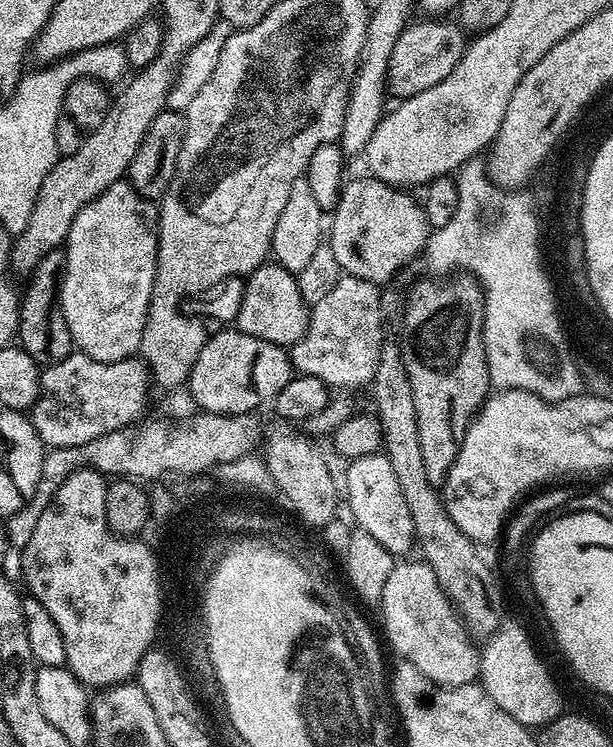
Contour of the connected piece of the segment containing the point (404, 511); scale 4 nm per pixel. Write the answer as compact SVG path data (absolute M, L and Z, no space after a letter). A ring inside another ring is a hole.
M375 452L351 461L347 467L348 473L345 474L344 480L348 483L348 508L352 511L353 518L356 519L355 527L359 531L370 534L370 538L378 538L378 542L382 542L382 546L386 546L386 550L390 550L393 557L400 558L408 554L403 554L403 552L414 548L416 539L414 518L410 518L410 506L406 506L406 498L402 495L402 486L398 486L398 477L394 474L394 466L390 466L387 456Z

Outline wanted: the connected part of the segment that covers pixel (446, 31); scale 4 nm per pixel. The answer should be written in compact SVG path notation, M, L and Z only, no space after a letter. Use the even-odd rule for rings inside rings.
M424 18L424 21L409 23L404 28L398 41L394 44L386 81L387 89L391 95L393 93L396 96L395 99L410 98L420 94L420 92L424 92L424 90L428 90L428 88L432 88L438 82L442 82L446 78L446 74L450 74L450 70L454 70L454 66L458 66L458 62L464 57L466 36L459 23L452 22L452 24L447 24L448 22L444 18Z

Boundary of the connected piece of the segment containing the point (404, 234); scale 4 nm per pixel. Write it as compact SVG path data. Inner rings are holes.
M373 176L365 177L345 183L332 212L328 243L345 275L382 286L425 249L432 229L423 205L408 195L411 193Z

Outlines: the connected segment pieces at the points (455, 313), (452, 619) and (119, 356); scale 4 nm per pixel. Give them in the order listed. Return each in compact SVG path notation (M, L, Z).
M456 274L448 279L452 278L453 280L448 280L445 284L440 285L436 285L432 280L420 280L413 286L412 293L409 294L408 301L404 304L404 317L400 320L400 340L398 339L400 357L406 366L406 374L410 380L410 390L414 392L414 414L418 418L418 446L422 446L422 462L426 462L426 474L434 485L439 485L444 477L448 475L450 466L456 461L456 455L462 446L464 436L468 433L468 425L472 423L473 416L483 408L484 401L490 395L487 356L483 342L484 290L480 286L480 281L474 276Z
M419 559L407 560L397 562L394 570L390 570L390 578L386 578L386 590L382 590L378 611L384 615L383 639L386 644L388 639L389 646L400 658L412 664L431 684L437 684L439 688L461 688L467 684L476 684L480 674L481 649L475 648L476 644L465 628L457 608L440 588L431 566Z
M127 179L114 182L102 190L98 198L78 210L64 248L64 274L60 277L59 297L66 326L70 326L73 345L90 358L103 364L113 364L139 353L150 294L154 290L159 233L157 205L138 194Z

